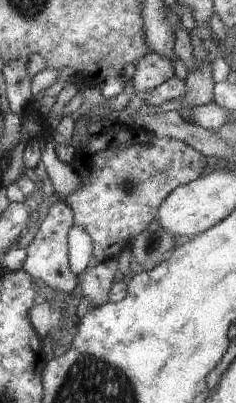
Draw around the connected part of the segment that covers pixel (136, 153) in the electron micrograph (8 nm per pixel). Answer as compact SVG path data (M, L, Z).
M119 121L92 135L86 146L76 149L72 168L79 182L77 189L66 197L64 202L72 210L74 225L81 225L90 234L97 262L104 260L104 250L119 247L121 242L130 246L130 240L156 219L163 201L176 188L197 180L203 174L206 162L206 156L180 140L142 133Z

